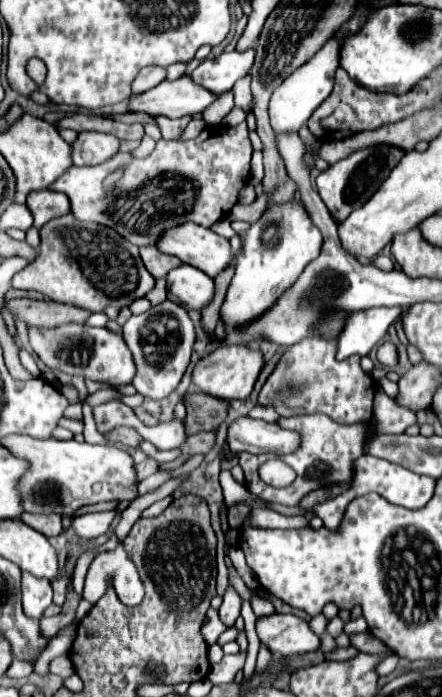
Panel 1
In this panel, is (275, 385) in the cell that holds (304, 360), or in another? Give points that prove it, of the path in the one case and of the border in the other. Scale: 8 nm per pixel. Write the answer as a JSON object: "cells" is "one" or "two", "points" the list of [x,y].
{"cells":"one","points":[[289,375]]}

